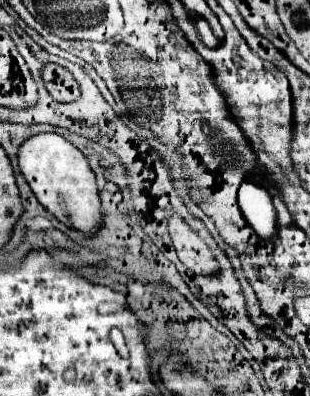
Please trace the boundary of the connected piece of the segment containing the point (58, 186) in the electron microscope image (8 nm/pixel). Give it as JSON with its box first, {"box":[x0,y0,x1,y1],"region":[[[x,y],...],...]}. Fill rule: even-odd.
{"box":[18,132,102,234],"region":[[[40,132],[26,138],[18,148],[18,168],[34,190],[38,202],[42,202],[42,206],[48,208],[60,222],[86,234],[100,226],[102,208],[94,172],[90,170],[86,156],[64,136],[56,132]]]}

